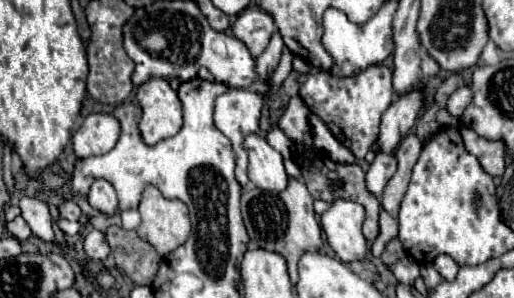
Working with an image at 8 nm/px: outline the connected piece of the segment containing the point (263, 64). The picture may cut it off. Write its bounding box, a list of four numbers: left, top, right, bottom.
[257,31,285,77]

